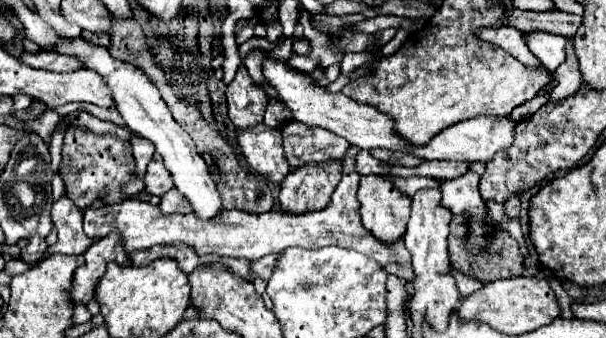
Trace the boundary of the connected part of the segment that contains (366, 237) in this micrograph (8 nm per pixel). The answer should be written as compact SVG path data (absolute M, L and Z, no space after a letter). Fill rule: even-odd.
M349 146L347 154L343 156L343 178L339 186L335 188L331 202L317 212L303 212L303 214L289 214L289 212L277 212L269 210L263 214L251 214L243 210L221 210L215 218L201 220L197 214L163 214L159 206L153 206L151 202L141 202L137 198L129 198L121 204L101 206L101 208L87 208L85 212L85 232L91 238L103 238L111 230L119 230L123 236L125 250L137 252L137 250L149 250L151 246L165 246L165 244L177 244L183 242L191 248L195 248L199 254L219 254L219 256L231 256L231 258L247 258L247 260L259 260L267 254L283 252L293 246L301 248L323 248L323 246L339 246L357 250L361 254L367 254L375 258L389 274L395 274L407 282L413 282L415 274L411 268L411 256L405 248L403 240L397 240L395 244L385 244L377 240L359 220L359 202L355 200L355 192L361 180L361 174L355 170L355 156L359 148Z

